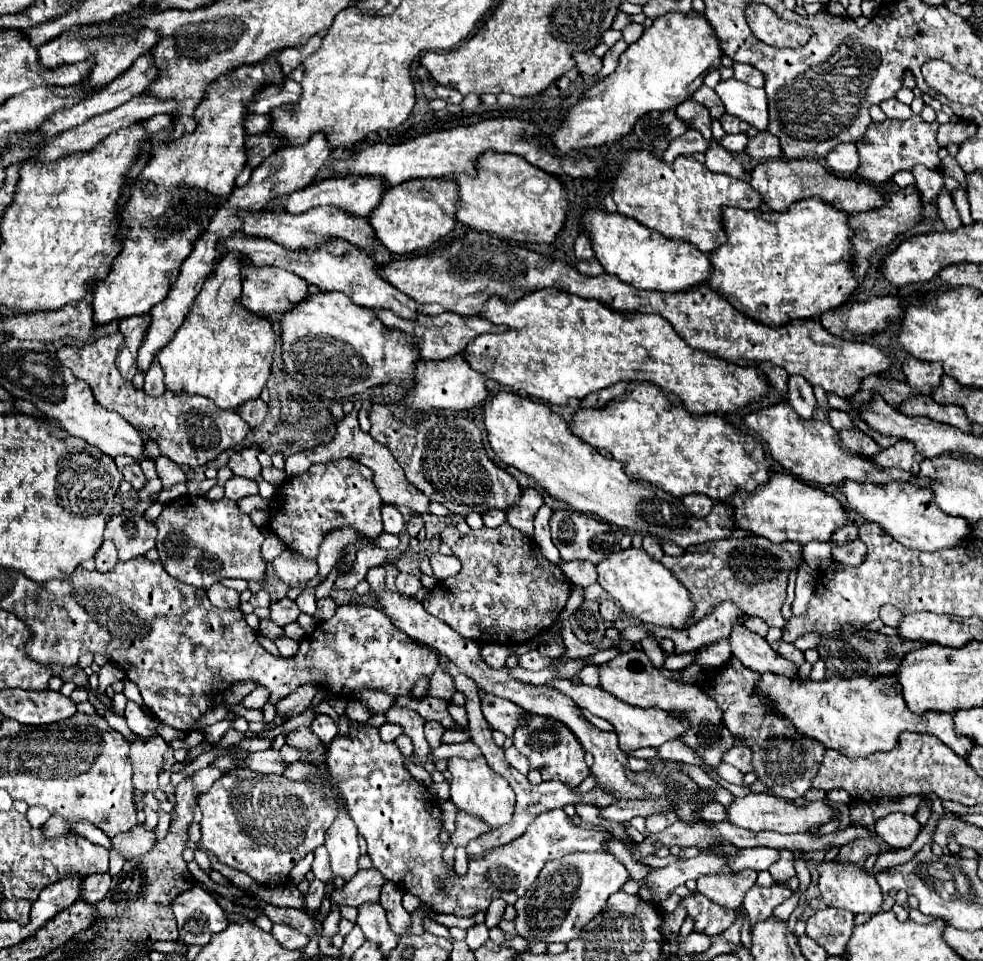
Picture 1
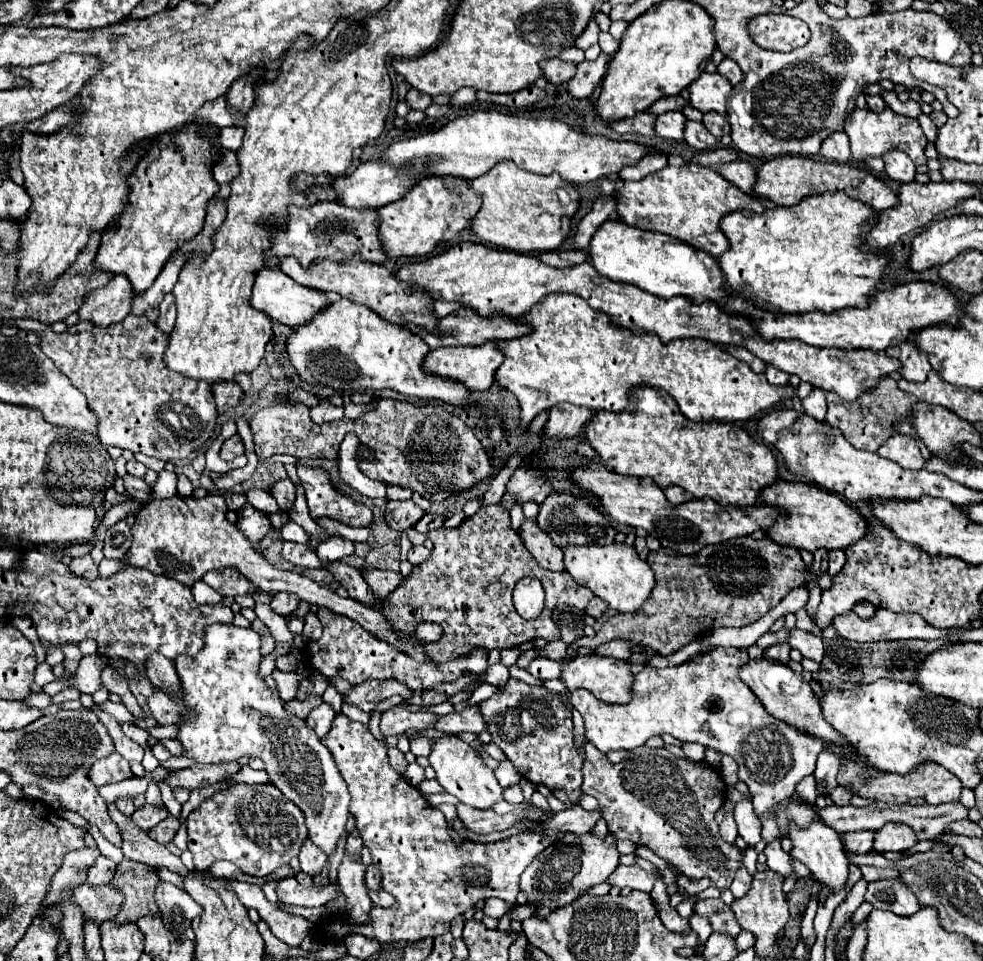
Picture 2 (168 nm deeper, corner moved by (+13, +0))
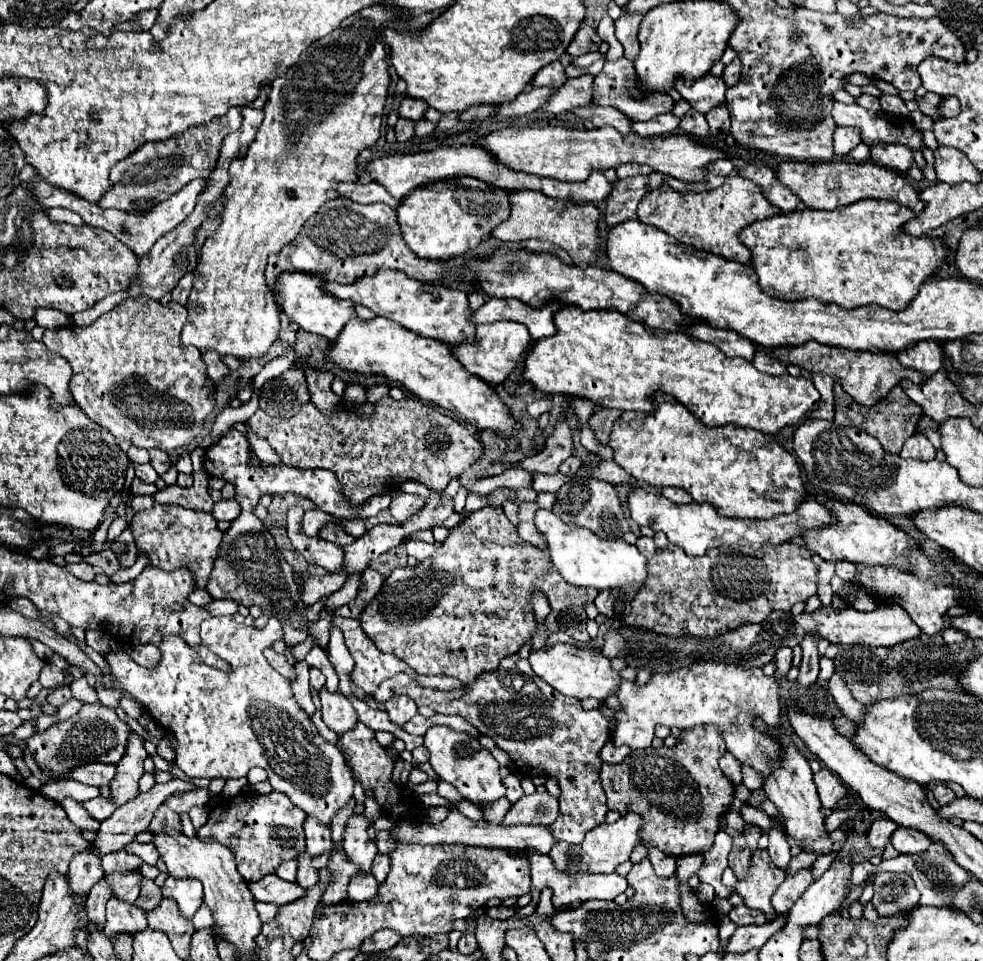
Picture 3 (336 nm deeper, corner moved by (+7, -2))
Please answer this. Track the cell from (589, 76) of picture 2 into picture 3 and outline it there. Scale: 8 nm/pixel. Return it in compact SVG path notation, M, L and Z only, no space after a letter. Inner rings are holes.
M581 75L577 79L567 79L565 85L561 85L541 109L549 111L549 113L563 113L563 111L571 111L575 107L589 105L591 97L593 97L591 83L593 83L591 75Z

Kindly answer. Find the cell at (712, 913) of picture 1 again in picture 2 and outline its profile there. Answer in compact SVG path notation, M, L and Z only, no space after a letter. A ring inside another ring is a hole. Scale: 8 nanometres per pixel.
M705 899L697 901L693 911L705 919L709 919L715 933L725 933L731 937L737 937L741 933L741 927L731 911L729 905L725 905L721 899Z

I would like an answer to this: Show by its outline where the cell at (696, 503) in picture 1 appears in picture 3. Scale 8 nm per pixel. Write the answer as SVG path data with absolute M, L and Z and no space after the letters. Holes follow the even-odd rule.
M665 487L663 491L661 491L669 501L673 501L673 503L691 503L693 501L693 497L687 493L687 491L683 491L683 489L677 489L677 487Z

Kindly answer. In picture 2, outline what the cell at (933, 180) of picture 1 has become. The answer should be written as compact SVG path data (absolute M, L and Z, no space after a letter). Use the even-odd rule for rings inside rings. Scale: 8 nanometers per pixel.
M889 151L883 155L883 161L887 175L899 183L911 183L917 175L913 161L903 151Z

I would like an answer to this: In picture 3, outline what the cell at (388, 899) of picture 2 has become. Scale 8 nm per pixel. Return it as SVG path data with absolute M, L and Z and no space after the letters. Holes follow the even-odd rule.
M353 875L349 879L349 899L353 901L365 901L371 899L377 893L379 883L373 875Z

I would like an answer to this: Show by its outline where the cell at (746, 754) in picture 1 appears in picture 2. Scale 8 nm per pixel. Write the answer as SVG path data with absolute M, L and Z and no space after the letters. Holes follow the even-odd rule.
M685 742L682 745L682 750L686 757L694 761L703 761L705 758L704 751L705 747L698 743Z

